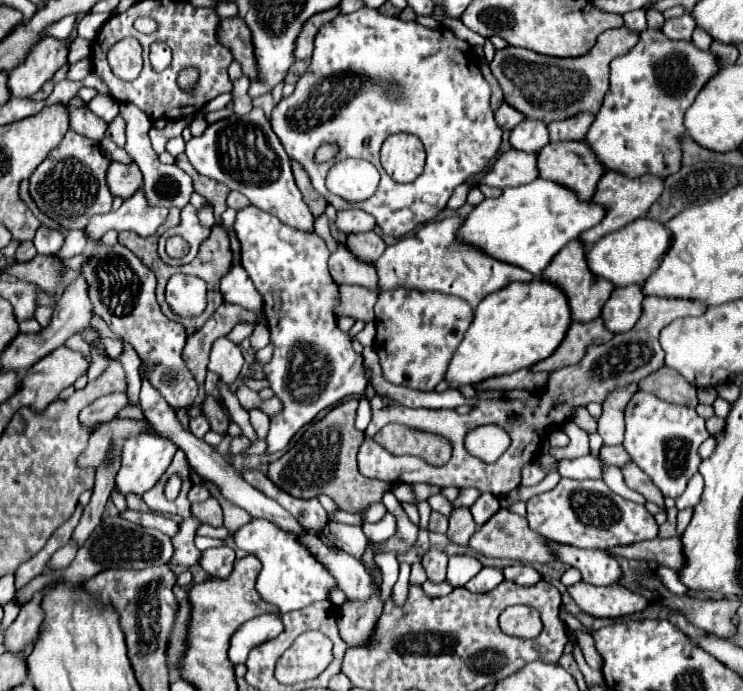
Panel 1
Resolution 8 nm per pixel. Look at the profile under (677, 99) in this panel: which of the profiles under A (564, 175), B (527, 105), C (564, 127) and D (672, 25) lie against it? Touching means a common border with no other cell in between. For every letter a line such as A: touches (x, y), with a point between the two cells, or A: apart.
A: touches (596, 154)
B: touches (609, 72)
C: touches (590, 126)
D: touches (673, 39)

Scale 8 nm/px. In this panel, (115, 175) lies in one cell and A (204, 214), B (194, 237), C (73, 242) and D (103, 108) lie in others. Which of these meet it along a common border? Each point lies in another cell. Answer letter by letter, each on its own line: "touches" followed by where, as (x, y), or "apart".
A: apart
B: apart
C: apart
D: apart

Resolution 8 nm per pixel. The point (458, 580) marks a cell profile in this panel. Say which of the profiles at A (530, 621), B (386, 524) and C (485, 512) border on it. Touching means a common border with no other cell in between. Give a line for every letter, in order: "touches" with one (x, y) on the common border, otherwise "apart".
A: apart
B: apart
C: apart

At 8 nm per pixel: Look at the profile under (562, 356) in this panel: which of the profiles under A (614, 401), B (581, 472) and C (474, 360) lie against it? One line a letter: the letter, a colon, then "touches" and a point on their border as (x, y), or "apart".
A: apart
B: apart
C: touches (556, 347)

